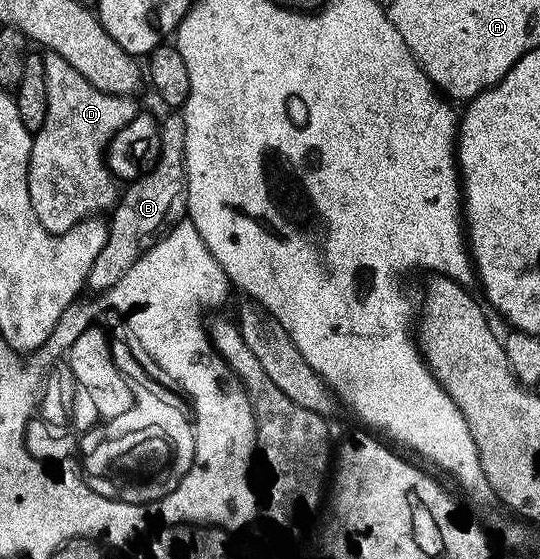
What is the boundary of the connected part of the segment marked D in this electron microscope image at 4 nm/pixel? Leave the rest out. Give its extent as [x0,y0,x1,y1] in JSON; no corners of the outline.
[28,52,138,235]

